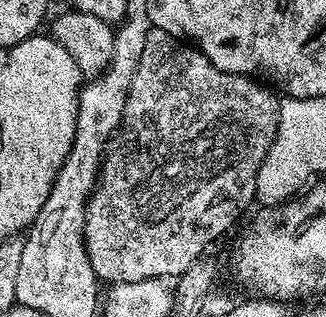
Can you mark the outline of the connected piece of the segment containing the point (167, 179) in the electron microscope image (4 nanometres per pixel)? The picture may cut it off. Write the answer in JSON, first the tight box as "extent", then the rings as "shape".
{"extent":[85,27,279,285],"shape":[[[150,27],[143,45],[143,54],[140,55],[135,76],[131,81],[130,92],[127,94],[121,127],[115,135],[120,138],[121,144],[117,144],[117,148],[112,148],[113,160],[104,160],[99,183],[86,206],[85,255],[87,258],[93,256],[90,260],[91,267],[94,264],[113,264],[113,268],[117,268],[117,276],[113,276],[110,285],[155,280],[160,277],[177,278],[187,270],[187,266],[206,255],[208,248],[205,247],[215,243],[248,210],[249,203],[254,203],[257,195],[255,178],[259,174],[259,166],[267,150],[273,145],[279,111],[279,100],[272,96],[274,93],[268,87],[260,88],[257,83],[256,79],[248,76],[237,76],[233,72],[219,70],[200,50],[194,50],[188,43],[182,42],[169,32]]]}

